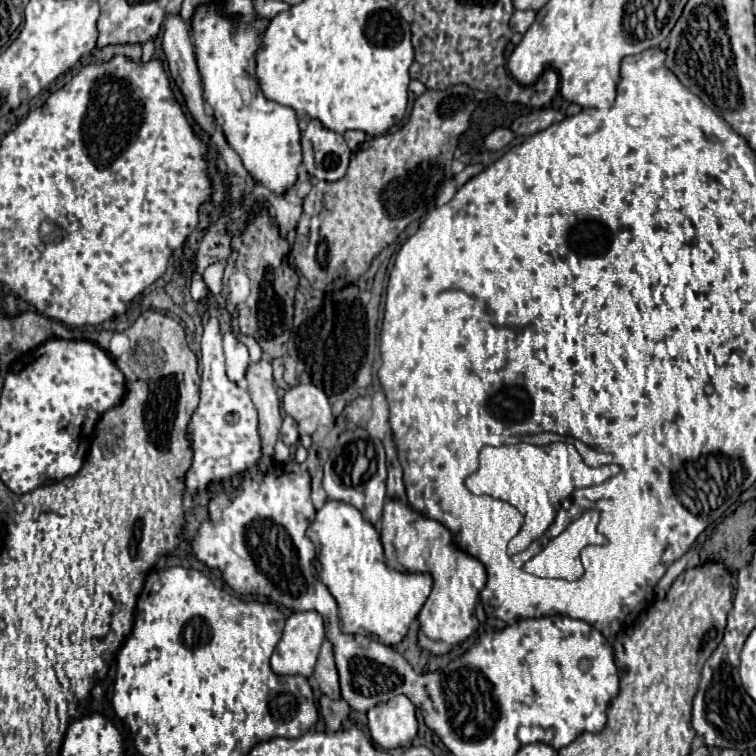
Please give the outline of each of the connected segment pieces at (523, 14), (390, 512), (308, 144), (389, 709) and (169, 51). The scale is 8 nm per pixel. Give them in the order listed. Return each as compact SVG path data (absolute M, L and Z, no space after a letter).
M514 10L512 20L510 20L510 30L524 34L530 28L530 24L534 22L534 18L536 18L536 12L532 12L532 10Z
M388 500L382 516L382 546L390 568L400 572L428 572L434 578L432 592L418 614L420 646L432 654L446 654L478 628L474 614L478 594L486 584L484 564L456 546L450 530L402 500Z
M310 120L302 132L300 144L304 166L312 178L336 182L346 174L350 148L342 134L324 128L318 120Z
M396 696L368 710L368 730L372 740L384 748L408 748L418 734L416 708L406 696Z
M168 16L166 22L164 22L164 40L162 40L162 46L164 46L164 54L166 54L166 60L168 60L168 68L170 68L170 74L176 82L176 86L180 88L184 100L186 100L186 106L192 114L192 118L196 120L196 124L208 134L212 136L214 130L216 130L216 122L212 116L206 114L204 110L204 92L202 92L202 80L200 80L200 70L198 70L198 64L196 64L196 54L194 54L194 44L192 44L192 38L190 38L190 26L180 18L180 16Z

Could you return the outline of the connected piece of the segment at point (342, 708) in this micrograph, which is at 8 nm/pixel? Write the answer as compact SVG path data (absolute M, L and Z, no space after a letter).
M322 696L320 698L320 714L326 722L326 728L330 732L336 732L342 728L342 722L348 718L350 714L350 706L346 700L332 700L328 696Z

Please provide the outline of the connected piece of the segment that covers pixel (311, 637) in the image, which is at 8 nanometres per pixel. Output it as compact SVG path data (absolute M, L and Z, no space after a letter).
M318 612L292 614L286 620L282 640L278 642L278 646L276 646L274 654L272 654L272 660L270 660L272 670L276 674L280 674L280 676L300 674L304 678L310 678L314 674L314 668L316 668L316 660L318 660L322 640L324 640L324 622L322 622L322 616Z

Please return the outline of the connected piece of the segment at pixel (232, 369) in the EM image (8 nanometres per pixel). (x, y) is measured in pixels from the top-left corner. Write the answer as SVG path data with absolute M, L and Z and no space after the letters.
M232 332L224 334L224 354L226 354L226 374L232 382L244 378L244 372L250 364L248 348L234 338Z

